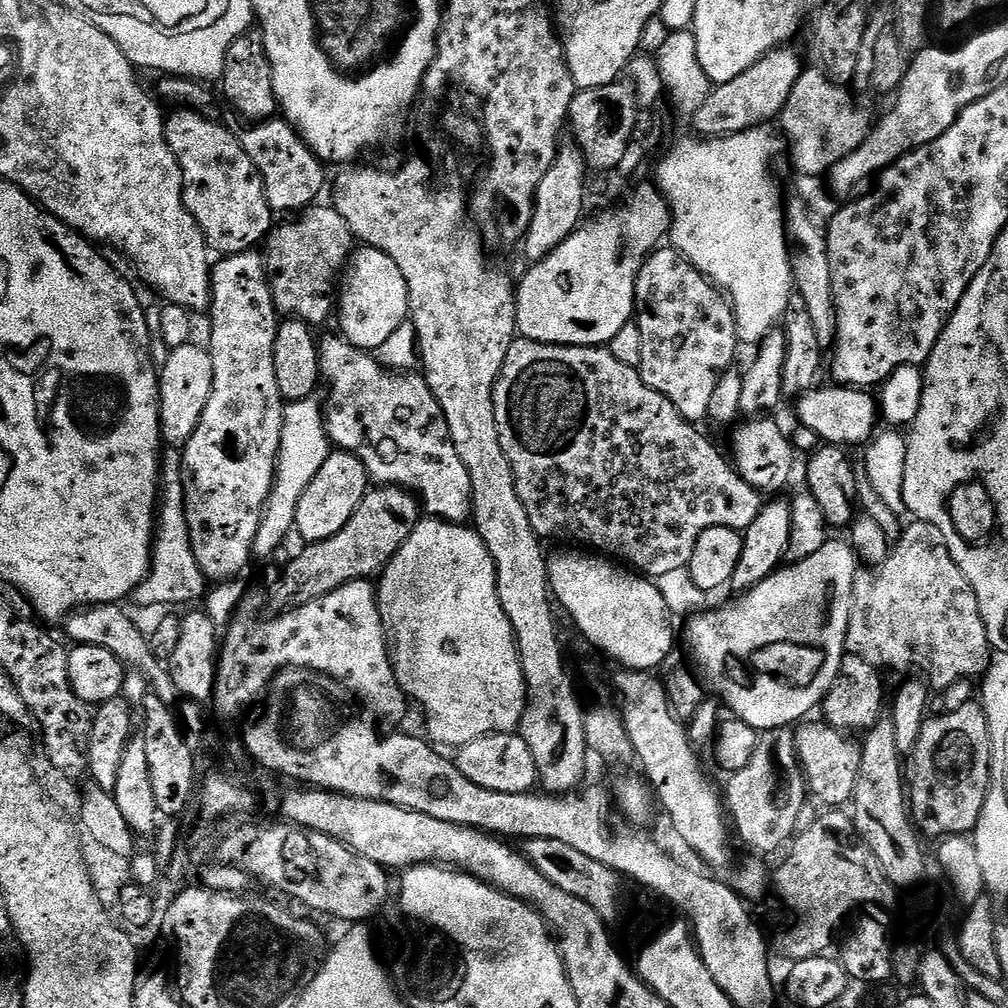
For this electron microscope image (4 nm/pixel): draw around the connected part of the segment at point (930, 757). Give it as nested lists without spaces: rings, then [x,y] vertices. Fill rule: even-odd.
[[[979,703],[964,704],[961,708],[956,708],[953,712],[948,712],[945,716],[936,716],[933,720],[928,720],[920,728],[920,733],[916,736],[916,745],[912,748],[912,757],[906,760],[906,804],[910,809],[910,820],[916,824],[928,836],[938,836],[945,838],[949,836],[961,836],[971,833],[979,825],[982,806],[988,798],[988,757],[990,755],[990,725],[984,718],[983,709]]]

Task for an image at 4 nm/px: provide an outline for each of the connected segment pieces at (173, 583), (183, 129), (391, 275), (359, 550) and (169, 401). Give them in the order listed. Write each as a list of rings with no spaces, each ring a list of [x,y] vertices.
[[[166,497],[157,505],[154,520],[152,549],[148,569],[133,590],[132,600],[144,608],[166,604],[184,604],[199,600],[207,593],[208,582],[201,574],[197,560],[189,545],[188,523],[185,520],[183,503],[176,497]]]
[[[200,110],[172,111],[176,112],[167,113],[164,122],[164,140],[176,160],[186,210],[196,220],[196,225],[204,233],[204,238],[213,253],[235,254],[245,251],[249,247],[248,239],[255,234],[256,228],[261,234],[267,233],[270,228],[268,204],[264,201],[266,188],[261,176],[256,173],[256,167],[241,148],[239,139],[235,135],[232,137],[222,125],[207,120]]]
[[[360,246],[348,257],[338,280],[334,312],[340,315],[339,335],[355,348],[377,350],[396,332],[408,316],[408,291],[398,266],[382,250]]]
[[[395,485],[376,486],[365,491],[354,514],[338,534],[309,543],[284,568],[278,566],[267,570],[266,596],[270,610],[279,614],[297,608],[337,589],[346,581],[369,577],[373,571],[374,574],[383,565],[383,558],[396,552],[409,536],[411,527],[406,526],[404,516],[410,515],[414,506],[413,497]]]
[[[189,342],[171,349],[164,365],[158,368],[160,435],[165,445],[183,446],[192,437],[206,406],[206,398],[210,394],[212,371],[208,353],[203,347],[195,348],[194,344]]]

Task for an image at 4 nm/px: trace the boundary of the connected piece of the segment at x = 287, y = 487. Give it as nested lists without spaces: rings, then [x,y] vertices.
[[[309,398],[289,401],[284,406],[286,408],[282,414],[282,424],[280,428],[278,426],[272,489],[268,493],[266,503],[260,509],[260,520],[253,540],[255,553],[268,554],[274,551],[288,532],[290,534],[295,525],[297,502],[330,451],[327,433],[323,431],[322,408],[315,400]]]

